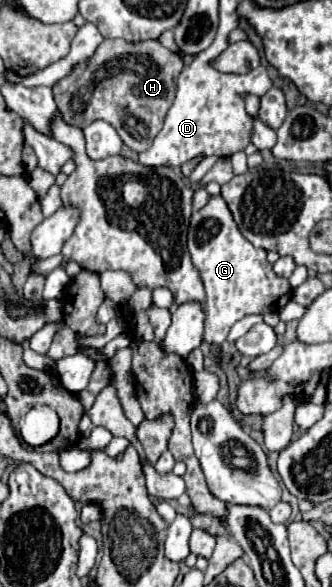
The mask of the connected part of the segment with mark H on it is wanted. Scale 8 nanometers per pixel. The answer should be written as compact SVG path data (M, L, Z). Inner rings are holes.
M103 40L87 64L81 62L73 66L71 74L53 86L53 96L67 124L85 128L95 120L105 120L131 150L143 152L163 128L177 92L177 78L175 52L161 46L159 40Z

